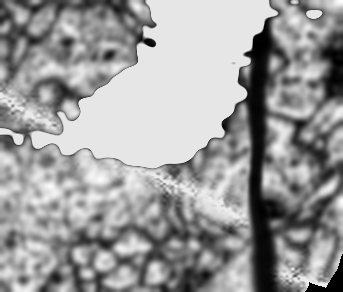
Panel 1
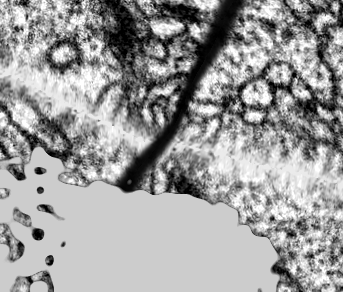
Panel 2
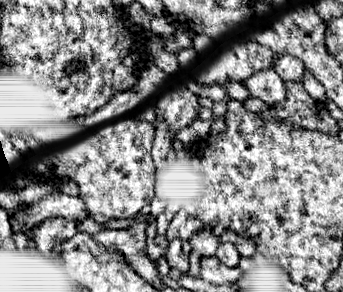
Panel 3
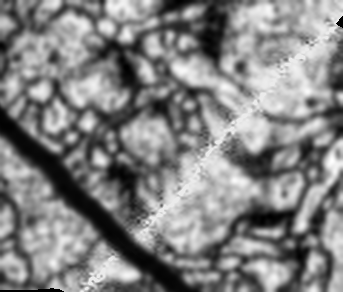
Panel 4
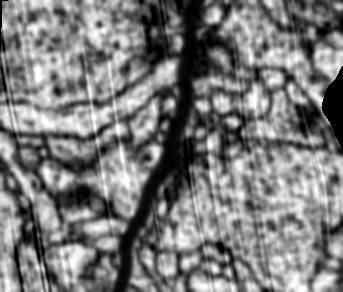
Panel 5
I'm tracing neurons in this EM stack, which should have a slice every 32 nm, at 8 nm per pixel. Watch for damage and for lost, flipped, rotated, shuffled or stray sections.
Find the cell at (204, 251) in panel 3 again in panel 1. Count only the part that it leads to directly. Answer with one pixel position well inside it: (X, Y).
(127, 245)

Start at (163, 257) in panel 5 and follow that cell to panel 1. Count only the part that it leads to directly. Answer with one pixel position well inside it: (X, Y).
(156, 272)

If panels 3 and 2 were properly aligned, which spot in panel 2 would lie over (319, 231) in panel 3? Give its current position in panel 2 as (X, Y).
(329, 244)

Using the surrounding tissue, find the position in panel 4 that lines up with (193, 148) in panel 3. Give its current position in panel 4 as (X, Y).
(129, 177)

